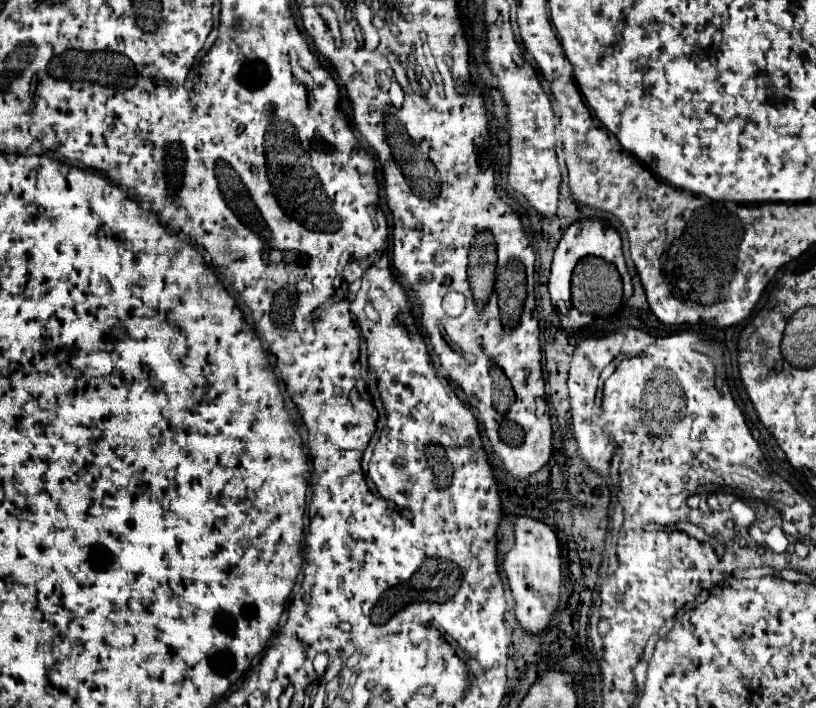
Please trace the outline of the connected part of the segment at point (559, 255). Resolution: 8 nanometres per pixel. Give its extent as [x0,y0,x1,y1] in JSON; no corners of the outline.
[549,220,633,334]

